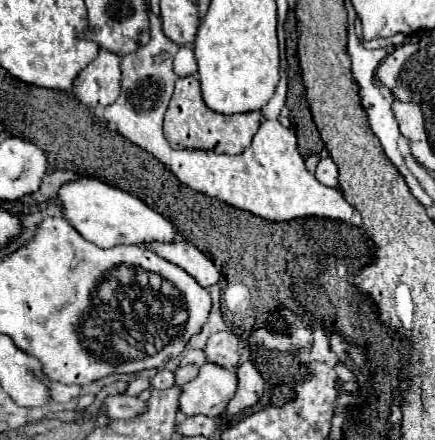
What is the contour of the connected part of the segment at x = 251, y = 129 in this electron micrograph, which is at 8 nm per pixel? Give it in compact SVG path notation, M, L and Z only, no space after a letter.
M193 74L193 76L185 76L177 80L175 94L165 112L163 130L167 140L175 148L205 148L205 150L213 150L221 154L241 154L245 148L251 146L251 138L257 134L261 122L263 122L263 112L245 112L245 114L225 116L207 108L201 96L199 78Z

